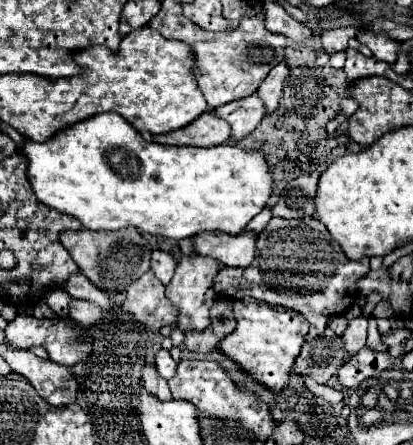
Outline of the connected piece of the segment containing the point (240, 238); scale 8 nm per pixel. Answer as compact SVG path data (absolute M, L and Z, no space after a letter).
M201 232L193 238L195 254L215 258L227 266L249 266L255 256L257 232L241 232L237 236L223 232Z

